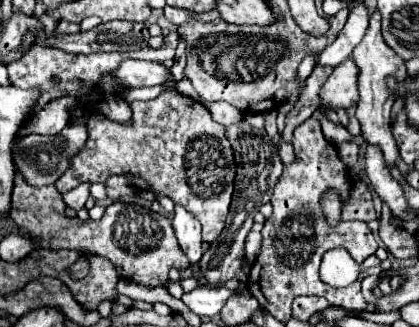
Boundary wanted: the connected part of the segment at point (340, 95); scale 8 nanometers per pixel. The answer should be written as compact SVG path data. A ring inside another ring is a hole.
M352 59L334 67L334 73L326 79L320 89L320 107L318 111L326 117L328 111L352 109L358 103L358 79L356 65Z

